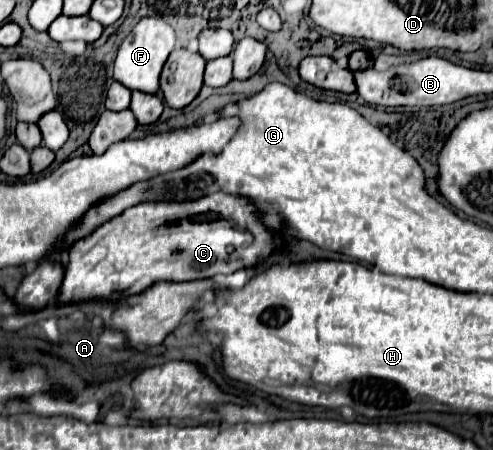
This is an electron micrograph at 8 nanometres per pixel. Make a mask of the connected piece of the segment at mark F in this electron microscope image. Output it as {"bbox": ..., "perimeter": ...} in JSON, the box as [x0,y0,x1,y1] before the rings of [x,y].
{"bbox":[113,17,175,93],"perimeter":[[[145,17],[133,27],[133,31],[119,45],[113,63],[113,77],[127,89],[155,93],[159,89],[159,71],[173,49],[175,49],[175,33],[171,25],[167,25],[161,17]]]}

